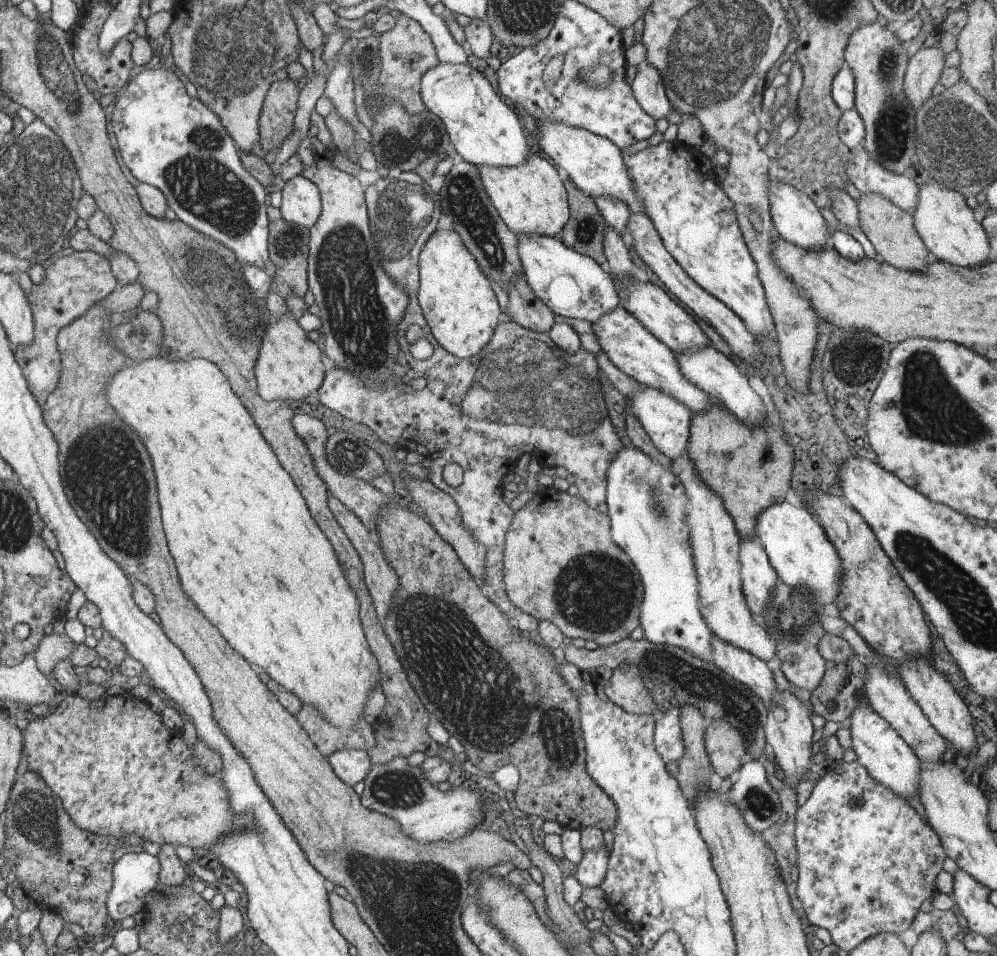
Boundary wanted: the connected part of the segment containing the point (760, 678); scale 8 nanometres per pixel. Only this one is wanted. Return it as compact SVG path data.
M712 635L710 661L734 680L752 689L768 706L777 685L765 660Z

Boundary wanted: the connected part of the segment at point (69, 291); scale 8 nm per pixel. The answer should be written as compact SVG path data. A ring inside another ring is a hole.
M74 251L68 256L58 257L45 269L43 283L32 285L29 297L37 320L36 342L17 348L17 352L26 367L27 385L40 406L46 404L47 398L58 386L59 378L63 377L66 363L62 352L62 330L116 288L117 280L112 274L108 258L94 251Z

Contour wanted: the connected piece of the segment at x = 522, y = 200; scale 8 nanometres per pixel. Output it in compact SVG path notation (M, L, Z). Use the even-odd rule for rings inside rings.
M535 152L526 157L522 164L515 167L478 167L480 180L493 207L508 228L518 235L554 235L567 224L569 219L569 204L567 189L558 170L542 156Z

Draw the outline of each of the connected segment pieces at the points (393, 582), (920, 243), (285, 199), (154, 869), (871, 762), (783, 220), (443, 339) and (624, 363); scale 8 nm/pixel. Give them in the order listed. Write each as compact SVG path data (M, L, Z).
M330 496L330 510L340 526L346 531L348 538L355 545L355 549L360 553L360 558L364 563L364 572L366 574L366 583L368 590L371 590L372 598L375 599L375 610L378 612L380 620L388 614L389 606L392 604L392 597L399 585L396 571L387 561L385 553L379 540L374 542L374 535L370 534L369 529L343 502L338 498Z
M876 193L861 194L857 200L860 228L865 232L868 240L874 245L882 260L892 266L909 271L921 271L931 262L931 254L925 242L915 229L913 215L897 207L885 196Z
M296 175L285 182L281 193L281 215L289 224L310 230L322 212L319 187L304 175Z
M146 851L125 853L117 860L115 885L107 898L107 911L117 925L143 910L146 895L158 884L160 871L160 859Z
M870 704L851 712L850 734L857 761L869 771L870 776L908 800L918 794L921 760L911 746L878 714Z
M769 178L767 180L767 193L771 219L778 236L806 250L821 249L830 245L830 234L827 231L825 219L808 195L796 190L796 187L792 187L788 183L778 182Z
M446 228L436 230L431 240L427 242L425 249L420 253L420 306L423 306L428 326L435 339L447 351L458 358L465 359L474 356L482 349L486 348L488 341L494 337L498 328L498 316L500 316L500 306L496 300L496 294L492 292L492 286L488 278L480 272L477 260L472 258L472 254L467 246L462 242L456 229Z
M620 304L609 313L603 314L592 323L596 338L600 343L601 350L607 354L612 364L624 374L633 378L640 385L662 389L662 392L670 394L677 401L682 402L692 412L705 411L710 402L710 396L700 388L696 388L688 380L678 366L674 352L663 342L660 342L637 318L634 318Z

